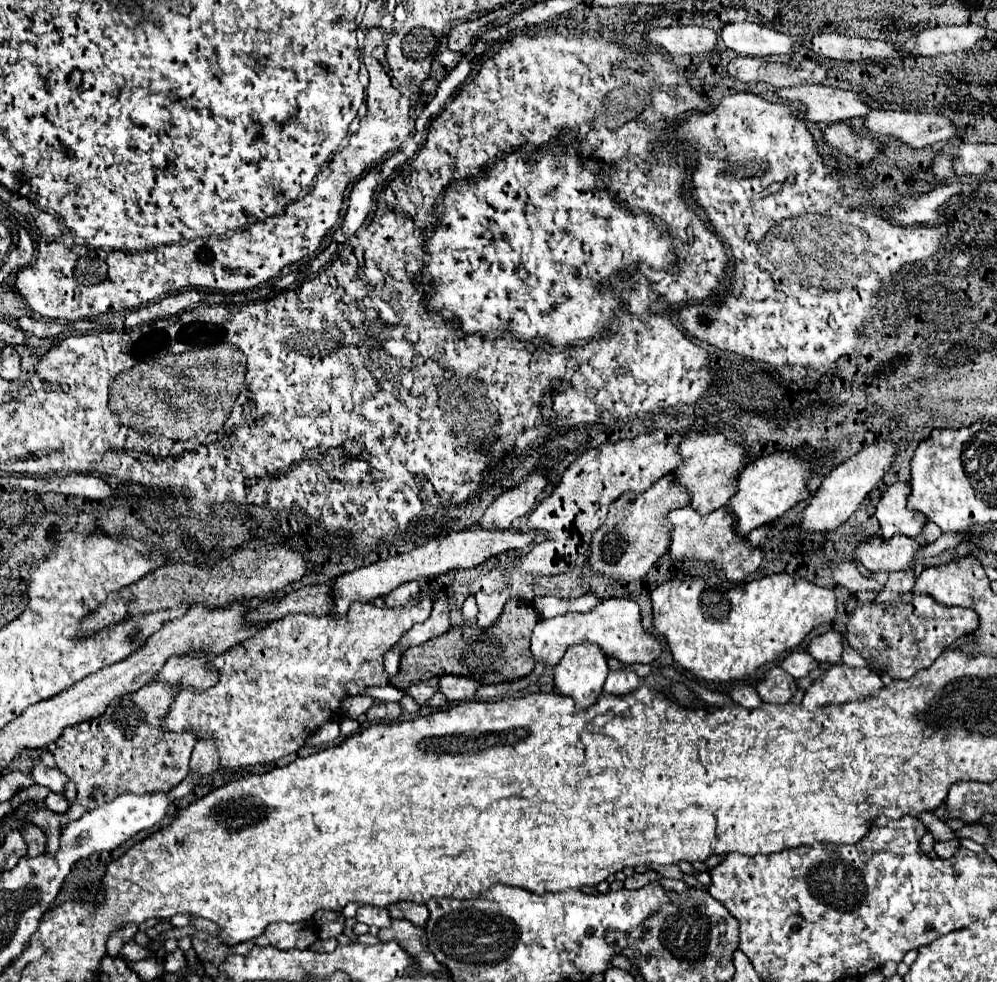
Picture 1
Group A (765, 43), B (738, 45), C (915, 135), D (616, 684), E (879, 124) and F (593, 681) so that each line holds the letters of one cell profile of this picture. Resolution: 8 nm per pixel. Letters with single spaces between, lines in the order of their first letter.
A B
C E
D
F

